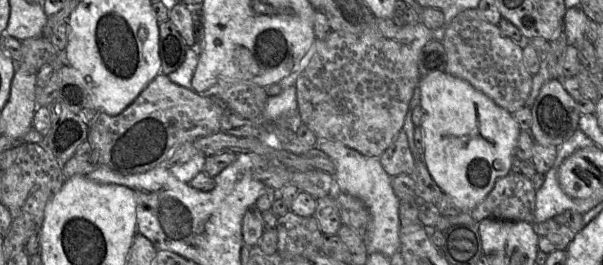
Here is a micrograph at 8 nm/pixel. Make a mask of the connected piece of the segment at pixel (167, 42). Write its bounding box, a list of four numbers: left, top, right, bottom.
[159,19,187,75]

